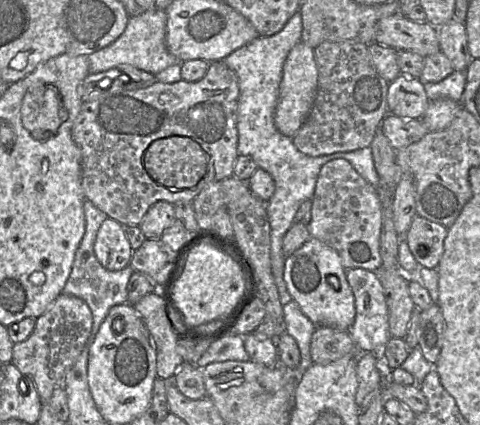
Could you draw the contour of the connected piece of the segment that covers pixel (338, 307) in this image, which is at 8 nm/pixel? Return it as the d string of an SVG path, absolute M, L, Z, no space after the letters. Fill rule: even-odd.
M310 237L301 248L286 257L284 280L287 290L301 311L316 325L348 331L356 316L354 294L346 277L346 269L340 255L320 240ZM334 275L339 280L339 289L335 289L327 280Z

